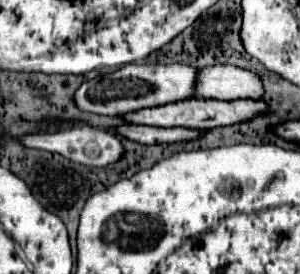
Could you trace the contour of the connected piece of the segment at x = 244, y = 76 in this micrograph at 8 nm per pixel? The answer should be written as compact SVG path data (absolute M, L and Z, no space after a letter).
M208 66L200 68L200 84L196 84L196 98L216 100L238 100L238 98L260 98L262 82L250 70L236 66Z

